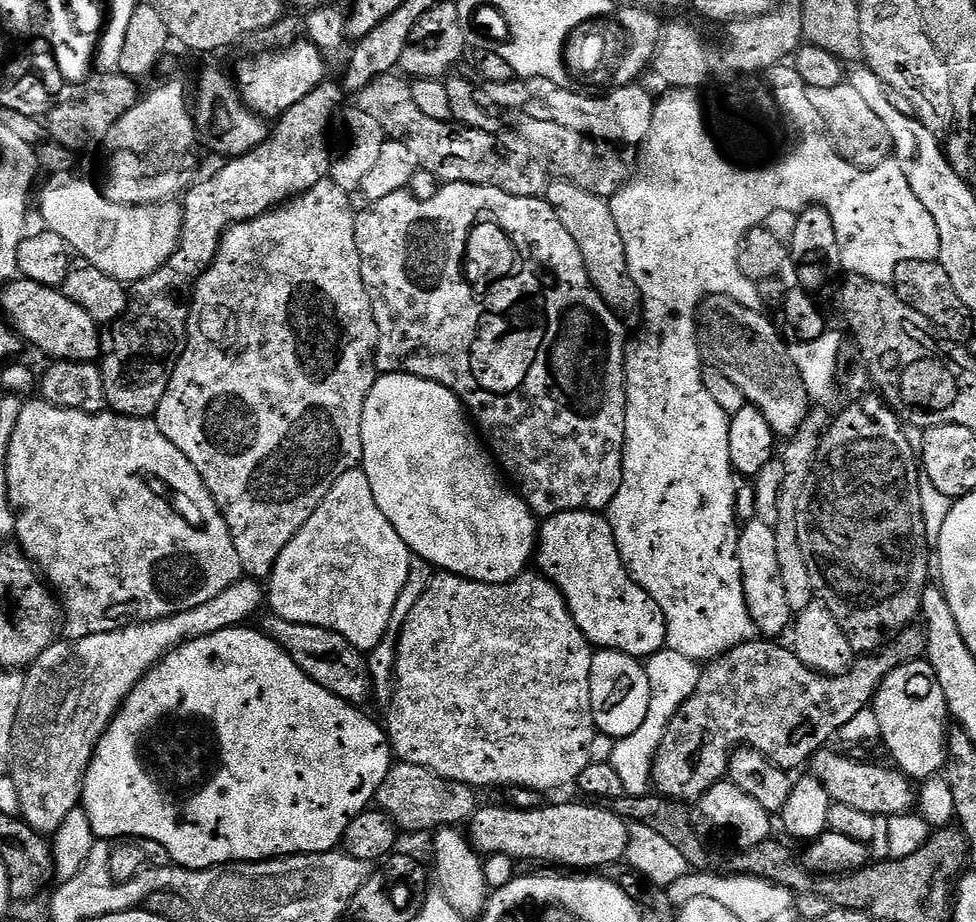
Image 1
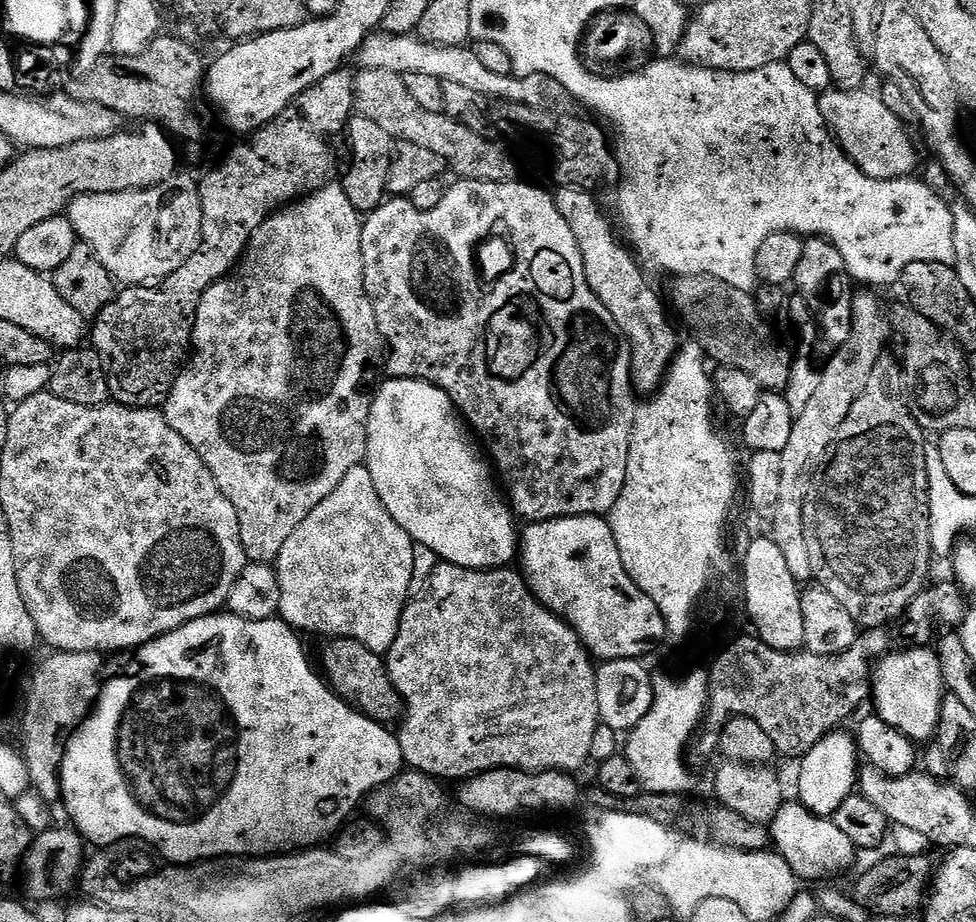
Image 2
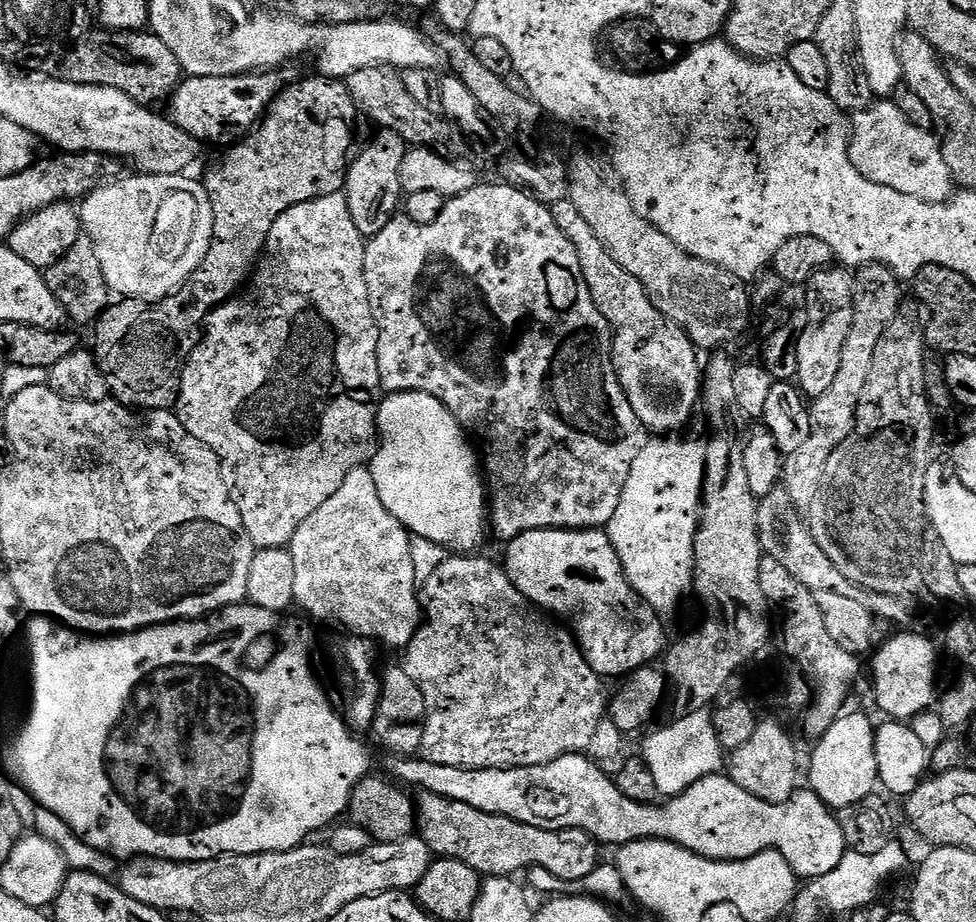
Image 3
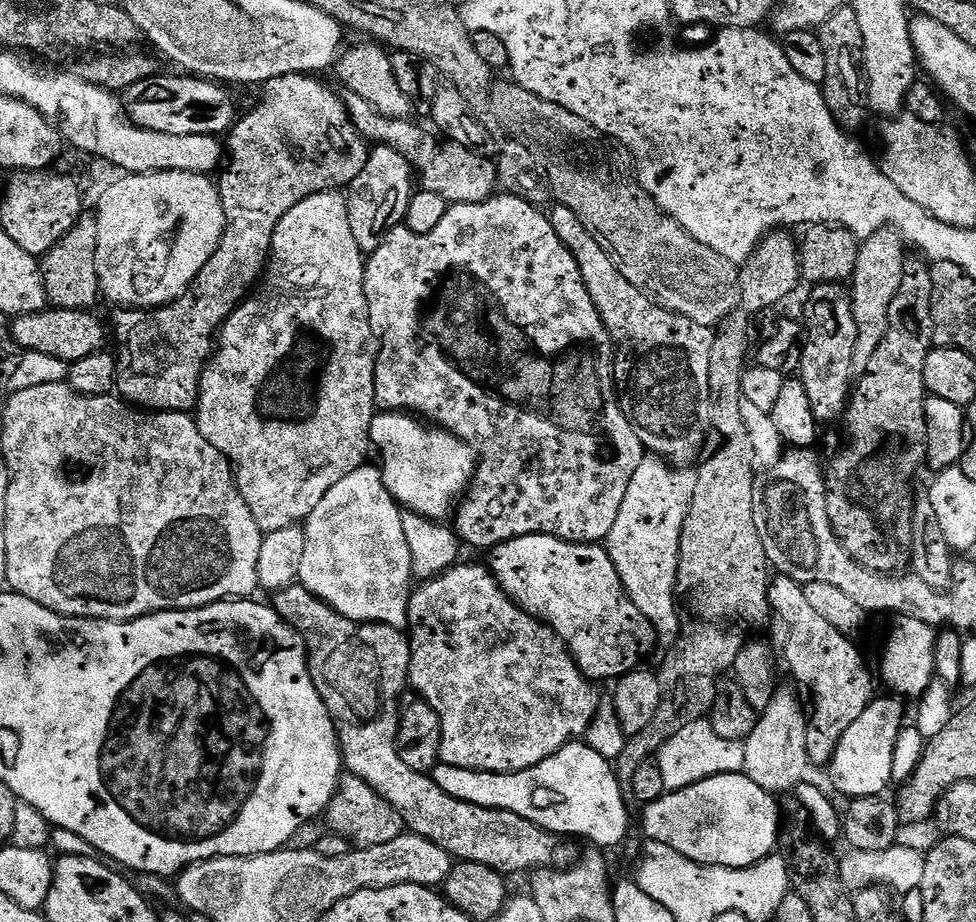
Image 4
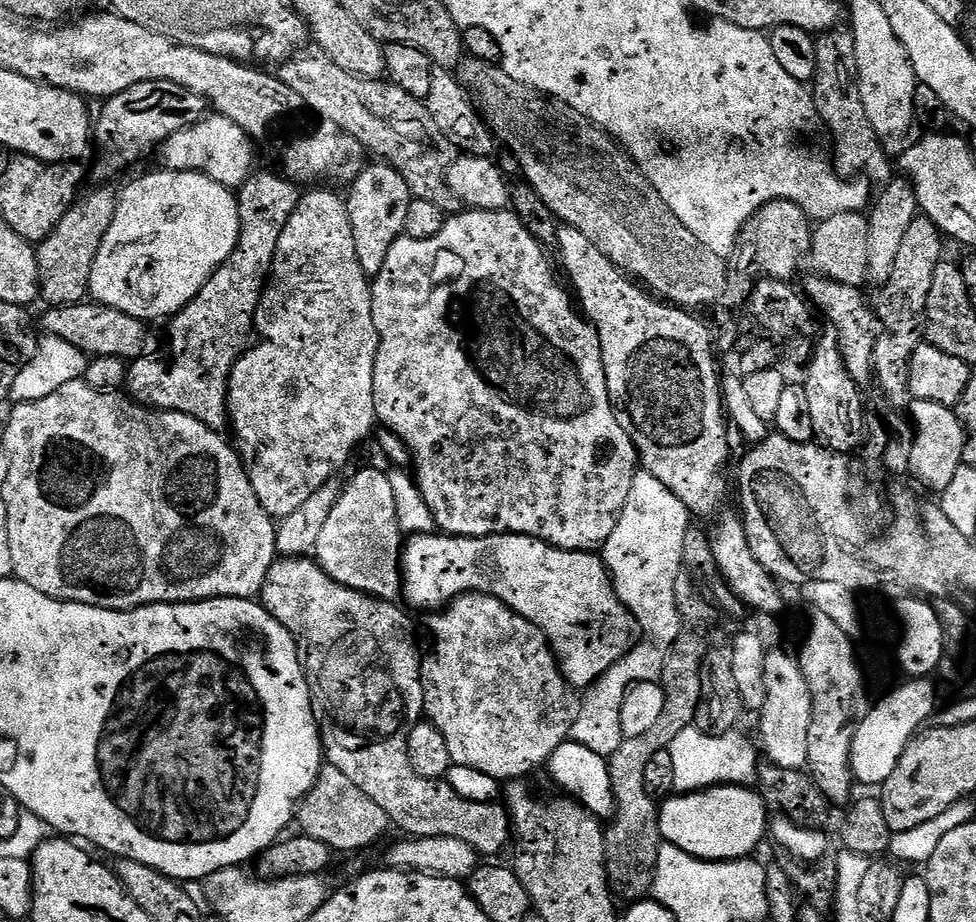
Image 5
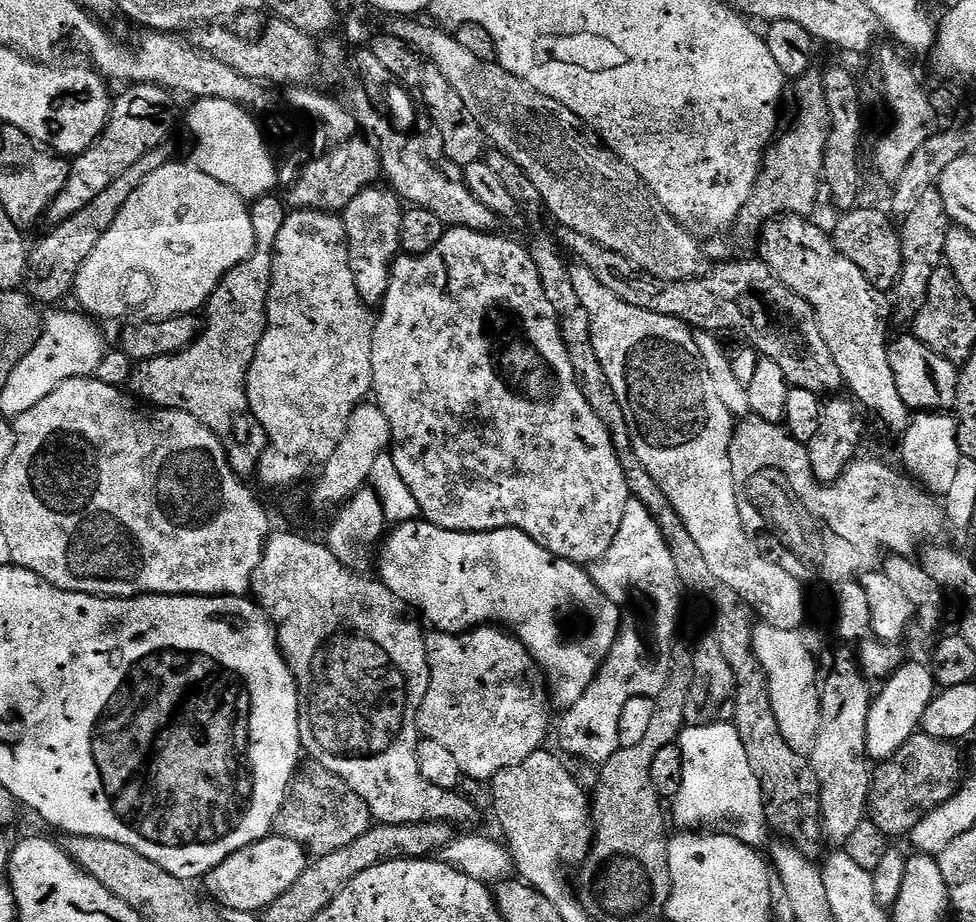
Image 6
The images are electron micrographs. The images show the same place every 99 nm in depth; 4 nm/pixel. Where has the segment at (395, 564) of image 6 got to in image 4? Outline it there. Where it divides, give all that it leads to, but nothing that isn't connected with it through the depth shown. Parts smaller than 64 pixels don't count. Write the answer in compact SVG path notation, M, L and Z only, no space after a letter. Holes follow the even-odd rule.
M523 536L522 538L514 538L496 545L487 553L487 567L492 569L492 577L500 583L500 588L513 602L528 612L536 620L542 621L553 628L558 635L564 639L564 645L570 650L570 654L574 658L574 662L582 670L582 674L593 682L601 682L600 680L619 681L620 677L627 676L629 672L637 671L641 667L640 656L644 656L656 644L657 629L653 628L652 623L646 618L646 614L642 614L642 610L638 610L638 606L634 606L634 602L628 597L624 590L624 584L618 578L618 570L614 570L614 562L608 557L607 547L600 544L571 544L565 540L559 540L553 536Z

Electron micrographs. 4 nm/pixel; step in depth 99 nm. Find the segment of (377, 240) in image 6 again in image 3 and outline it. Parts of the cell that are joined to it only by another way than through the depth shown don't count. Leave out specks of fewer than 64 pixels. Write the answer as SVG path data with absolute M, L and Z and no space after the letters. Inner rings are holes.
M380 128L377 136L359 152L348 165L348 177L344 183L344 197L350 206L350 218L365 238L376 236L402 208L402 158L406 158L409 145L394 130Z

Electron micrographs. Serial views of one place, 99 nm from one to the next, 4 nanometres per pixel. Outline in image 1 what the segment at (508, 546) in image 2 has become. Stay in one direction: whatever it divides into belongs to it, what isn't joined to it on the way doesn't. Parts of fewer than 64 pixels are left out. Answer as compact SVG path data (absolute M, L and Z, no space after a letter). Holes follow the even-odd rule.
M392 370L389 373L389 376L377 375L374 386L366 398L366 406L362 410L362 450L364 451L362 467L366 478L370 478L370 490L374 490L374 502L378 502L378 510L382 510L386 518L390 518L390 526L398 530L402 542L406 542L413 557L425 560L432 565L433 569L452 572L455 576L487 584L505 584L516 576L521 576L529 567L538 543L538 520L532 515L528 503L506 483L497 461L486 447L485 441L478 435L469 413L450 389L438 382L430 382L417 376L407 376L399 370Z

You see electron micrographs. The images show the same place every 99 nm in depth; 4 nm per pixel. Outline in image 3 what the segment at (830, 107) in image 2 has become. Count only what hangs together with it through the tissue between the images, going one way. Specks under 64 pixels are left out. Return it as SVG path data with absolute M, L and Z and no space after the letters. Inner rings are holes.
M876 102L865 112L857 112L850 120L850 139L848 153L850 162L854 162L854 170L862 174L862 178L870 178L870 182L878 182L878 186L890 186L890 190L898 190L898 194L910 194L922 202L941 204L954 192L954 181L950 174L950 166L946 166L946 158L940 149L940 140L932 137L924 128L919 128L896 102Z

